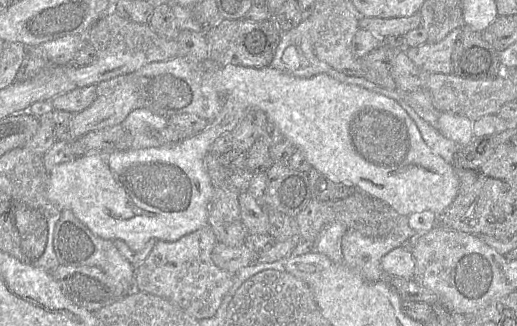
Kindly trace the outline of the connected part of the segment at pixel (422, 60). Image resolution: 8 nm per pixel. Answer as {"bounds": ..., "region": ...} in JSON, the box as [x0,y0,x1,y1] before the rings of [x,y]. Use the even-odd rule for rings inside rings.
{"bounds":[405,27,461,74],"region":[[[458,27],[438,43],[426,42],[417,47],[408,47],[405,52],[416,66],[425,71],[450,74],[452,73],[452,53],[460,34],[461,27]]]}

